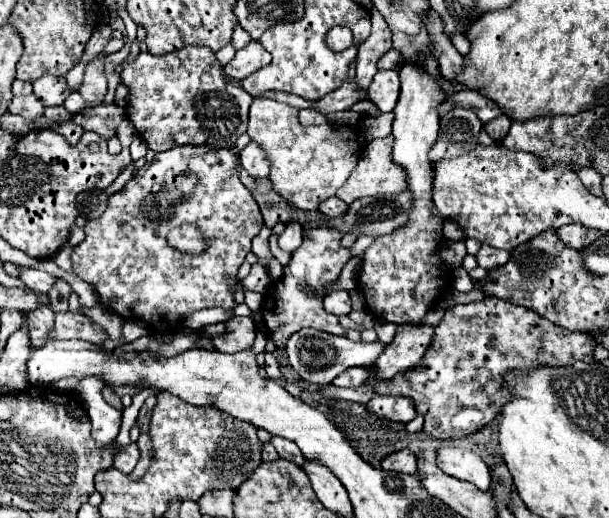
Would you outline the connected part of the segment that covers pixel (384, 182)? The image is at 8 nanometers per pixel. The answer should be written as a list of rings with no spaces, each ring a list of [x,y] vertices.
[[[391,135],[383,137],[383,139],[373,139],[371,143],[367,143],[363,155],[359,157],[357,167],[351,171],[349,179],[337,189],[337,197],[345,203],[353,203],[355,199],[361,197],[377,197],[377,195],[391,195],[391,193],[401,193],[407,189],[407,181],[405,181],[405,173],[403,169],[399,169],[399,165],[395,165],[391,161]]]

